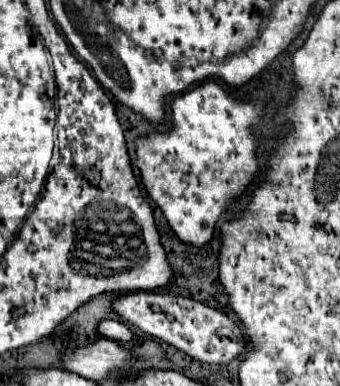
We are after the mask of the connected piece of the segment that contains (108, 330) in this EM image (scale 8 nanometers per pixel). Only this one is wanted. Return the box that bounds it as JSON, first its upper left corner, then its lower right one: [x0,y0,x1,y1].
[98,320,134,342]

